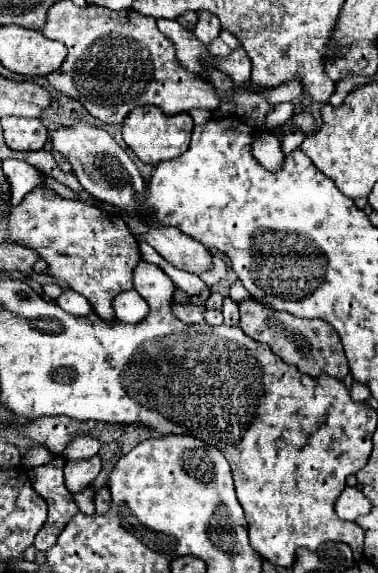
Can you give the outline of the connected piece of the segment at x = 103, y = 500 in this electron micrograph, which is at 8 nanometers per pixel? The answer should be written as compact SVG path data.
M101 487L101 489L95 493L95 509L97 509L97 513L105 513L105 509L109 507L109 501L111 501L109 489L107 489L107 487Z

